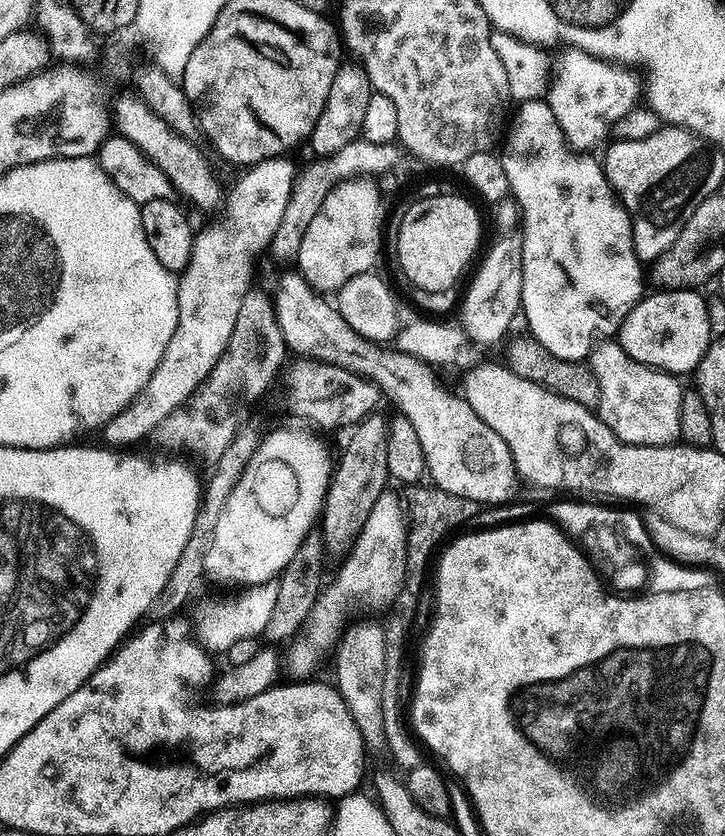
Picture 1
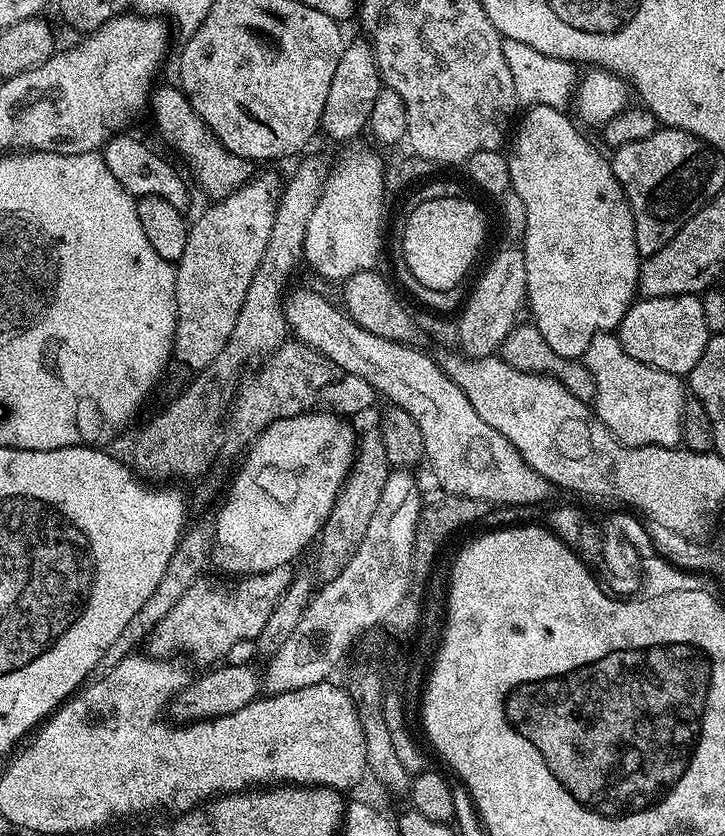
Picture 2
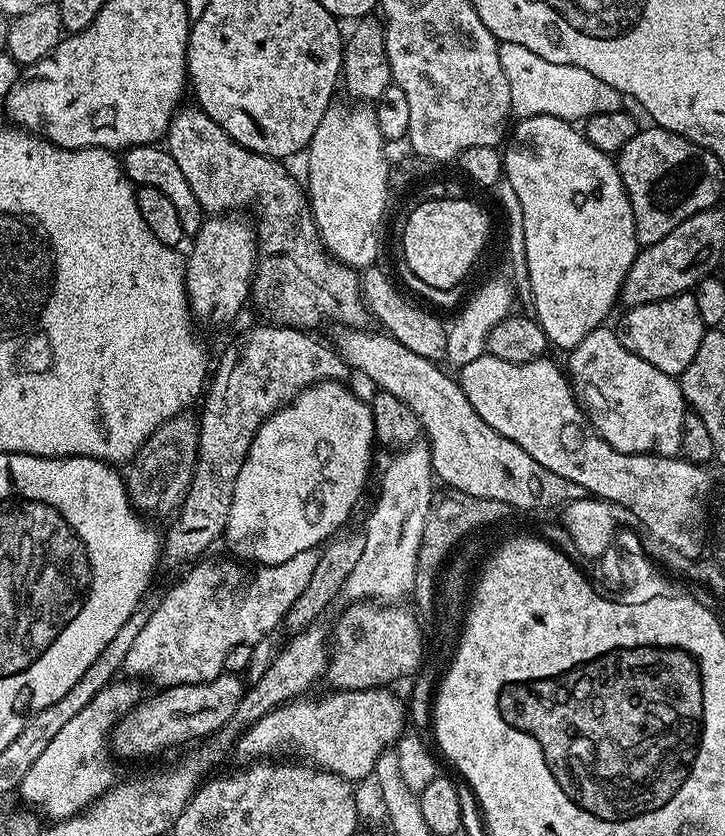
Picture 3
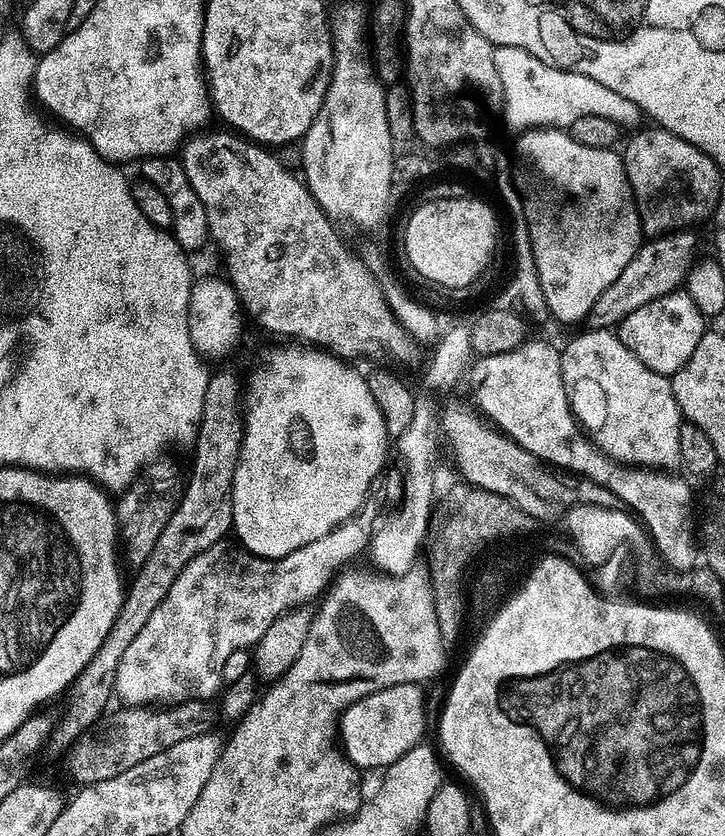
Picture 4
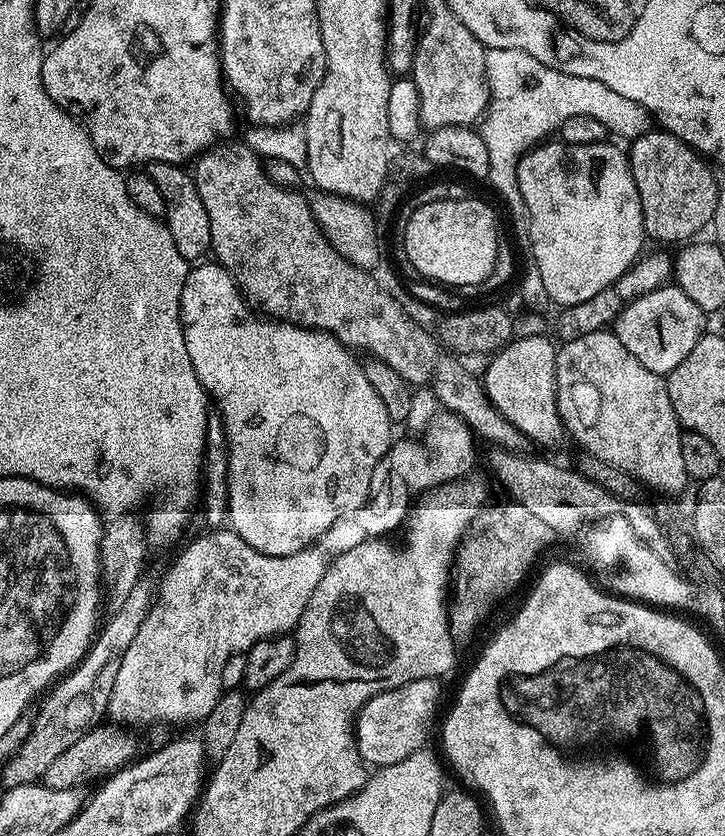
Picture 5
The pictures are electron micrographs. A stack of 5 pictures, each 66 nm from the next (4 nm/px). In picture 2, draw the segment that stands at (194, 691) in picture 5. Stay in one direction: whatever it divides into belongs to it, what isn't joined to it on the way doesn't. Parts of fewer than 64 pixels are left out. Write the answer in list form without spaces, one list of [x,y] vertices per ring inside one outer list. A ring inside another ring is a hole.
[[[285,566],[255,576],[220,578],[224,580],[198,579],[157,625],[150,640],[151,651],[156,654],[189,652],[194,659],[208,664],[204,666],[223,661],[234,642],[255,640],[262,626],[266,626],[270,610],[274,610],[288,589],[293,575],[293,569]]]

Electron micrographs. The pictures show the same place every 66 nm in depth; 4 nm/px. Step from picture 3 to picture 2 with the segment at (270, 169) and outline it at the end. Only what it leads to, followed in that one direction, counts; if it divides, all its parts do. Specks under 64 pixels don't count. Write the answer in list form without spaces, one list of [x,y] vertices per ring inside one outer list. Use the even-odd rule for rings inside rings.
[[[179,87],[158,88],[150,96],[152,116],[165,138],[188,159],[188,164],[192,167],[202,191],[209,192],[212,198],[223,198],[253,178],[253,161],[244,160],[238,154],[226,150],[226,146],[222,146],[222,142],[218,142],[216,135],[204,125],[202,118],[198,118],[198,114]]]

